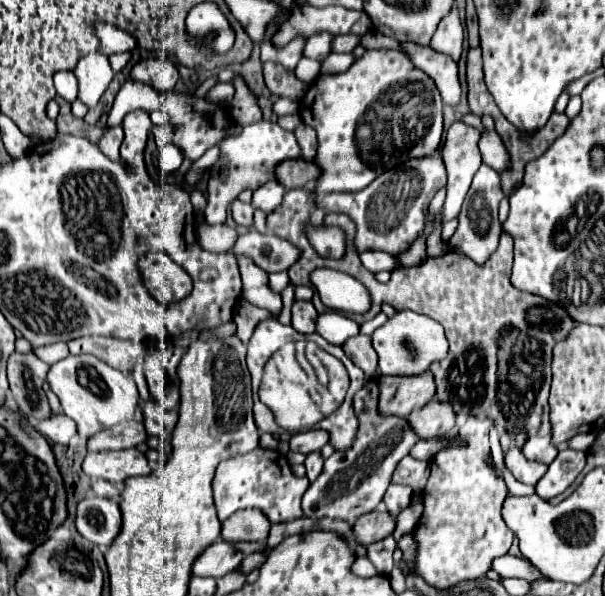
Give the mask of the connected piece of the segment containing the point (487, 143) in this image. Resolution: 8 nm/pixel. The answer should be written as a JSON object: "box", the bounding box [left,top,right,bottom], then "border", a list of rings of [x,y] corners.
{"box":[481,116,507,174],"border":[[[483,116],[481,120],[483,120],[483,124],[489,130],[487,136],[483,136],[483,140],[481,140],[481,156],[483,156],[483,162],[487,166],[495,168],[501,174],[503,170],[507,170],[507,150],[505,150],[501,138],[493,130],[493,118],[491,116]]]}

